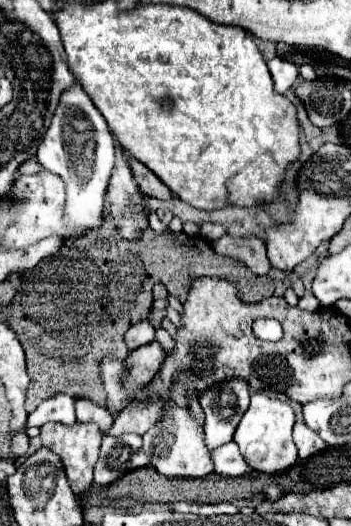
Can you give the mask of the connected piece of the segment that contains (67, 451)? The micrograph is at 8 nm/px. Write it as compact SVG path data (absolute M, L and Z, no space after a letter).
M46 423L46 425L42 425L40 437L42 437L44 447L50 447L56 455L60 455L72 491L76 495L86 493L92 487L92 469L98 459L98 449L100 449L100 441L102 441L102 433L98 431L98 427L92 423L88 423L88 425L76 423L72 427L60 425L60 423Z

